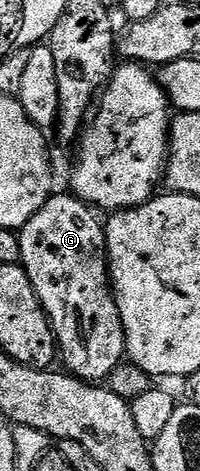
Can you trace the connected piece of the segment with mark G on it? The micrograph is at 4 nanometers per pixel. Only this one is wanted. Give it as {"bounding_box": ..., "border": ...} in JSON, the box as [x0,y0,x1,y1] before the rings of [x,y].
{"bounding_box":[18,192,127,382],"border":[[[52,192],[50,199],[18,230],[20,262],[23,270],[37,291],[37,299],[51,320],[55,332],[55,344],[64,361],[66,372],[80,381],[106,382],[113,367],[124,364],[127,340],[121,323],[119,308],[115,302],[115,290],[111,288],[111,274],[107,267],[107,231],[100,214],[87,202],[70,192]]]}

